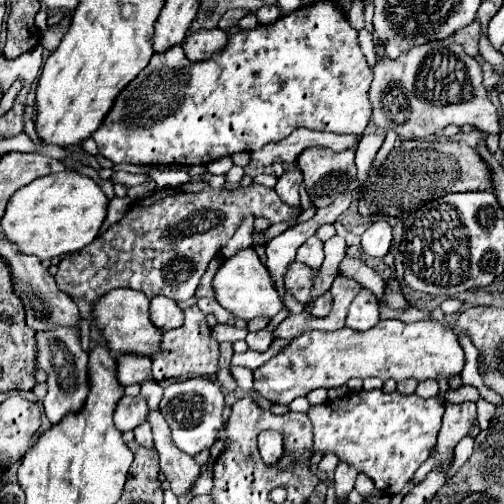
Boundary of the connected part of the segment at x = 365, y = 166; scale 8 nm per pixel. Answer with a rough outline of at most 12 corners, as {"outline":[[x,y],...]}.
{"outline":[[382,134],[362,136],[356,150],[360,184],[368,180],[372,160],[384,142]]}

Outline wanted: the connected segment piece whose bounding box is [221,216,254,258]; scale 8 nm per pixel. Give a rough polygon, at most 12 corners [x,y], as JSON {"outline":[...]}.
{"outline":[[248,216],[222,248],[229,258],[251,247],[254,217]]}

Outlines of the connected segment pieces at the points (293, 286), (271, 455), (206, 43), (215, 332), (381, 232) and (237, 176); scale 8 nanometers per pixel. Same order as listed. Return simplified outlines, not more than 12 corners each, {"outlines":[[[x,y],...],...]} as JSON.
{"outlines":[[[292,262],[284,286],[302,302],[310,300],[320,268]],[[260,432],[263,462],[274,465],[284,455],[284,436]],[[220,28],[198,30],[184,40],[188,60],[208,60],[228,46]],[[216,324],[212,336],[218,342],[246,338],[246,330],[230,324]],[[384,220],[362,234],[362,250],[376,258],[386,256],[392,228]],[[234,165],[225,175],[223,189],[238,188],[244,168]]]}

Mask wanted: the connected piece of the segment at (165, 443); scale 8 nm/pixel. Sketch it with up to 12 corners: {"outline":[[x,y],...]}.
{"outline":[[150,412],[160,472],[176,496],[188,496],[200,476],[192,456],[172,444],[160,412]]}

